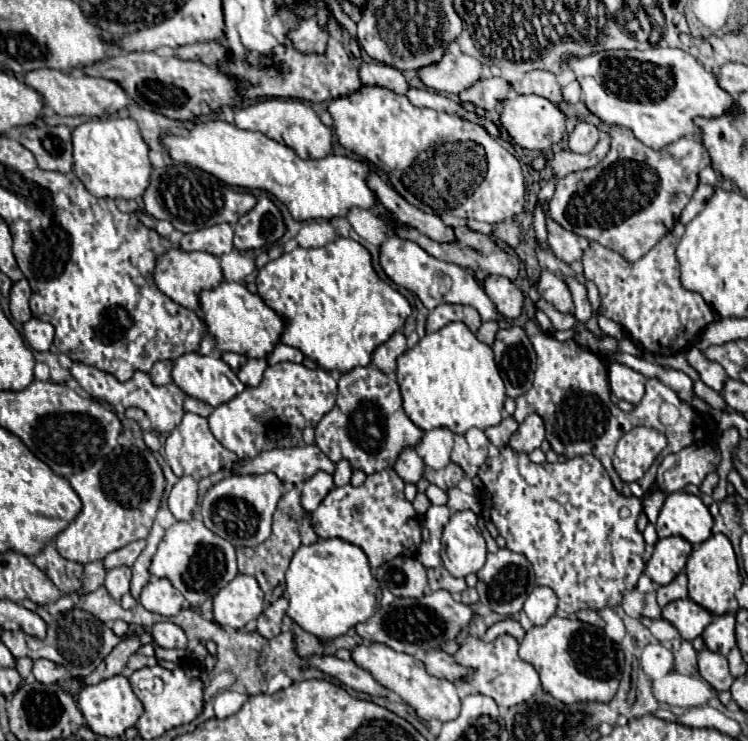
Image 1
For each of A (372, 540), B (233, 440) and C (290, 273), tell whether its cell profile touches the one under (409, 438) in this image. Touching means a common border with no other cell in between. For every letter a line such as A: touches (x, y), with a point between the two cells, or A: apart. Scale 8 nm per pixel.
A: touches (380, 471)
B: touches (334, 402)
C: touches (354, 368)

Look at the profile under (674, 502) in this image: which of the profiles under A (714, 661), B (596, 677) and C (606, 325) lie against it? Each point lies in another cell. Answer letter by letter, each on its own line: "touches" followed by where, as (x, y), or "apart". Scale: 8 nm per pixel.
A: apart
B: apart
C: apart

